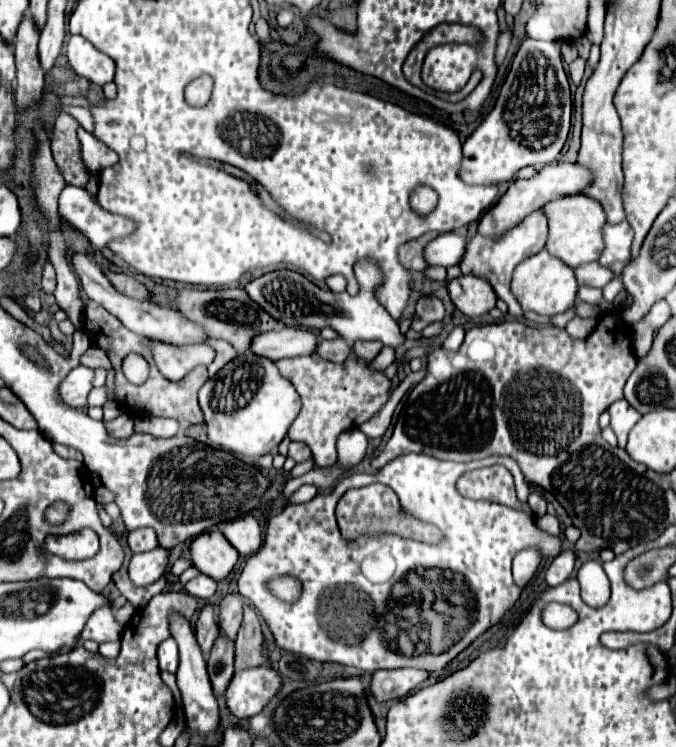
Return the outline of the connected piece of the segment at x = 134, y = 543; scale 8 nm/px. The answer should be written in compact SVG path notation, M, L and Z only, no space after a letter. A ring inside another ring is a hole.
M142 527L142 529L130 531L128 545L132 553L144 553L144 551L152 551L154 547L158 547L158 539L150 527Z

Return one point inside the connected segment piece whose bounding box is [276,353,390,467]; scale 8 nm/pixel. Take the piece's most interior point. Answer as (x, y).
(333, 401)

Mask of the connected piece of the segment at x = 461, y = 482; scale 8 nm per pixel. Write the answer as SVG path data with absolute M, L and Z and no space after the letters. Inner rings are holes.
M492 465L492 467L482 467L482 469L466 471L458 479L456 489L464 497L498 501L498 503L504 503L506 507L525 511L532 517L535 517L528 504L518 504L520 501L518 501L516 491L514 491L512 475L502 465Z

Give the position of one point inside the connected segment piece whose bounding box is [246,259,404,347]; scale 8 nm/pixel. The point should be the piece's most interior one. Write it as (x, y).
(291, 299)

